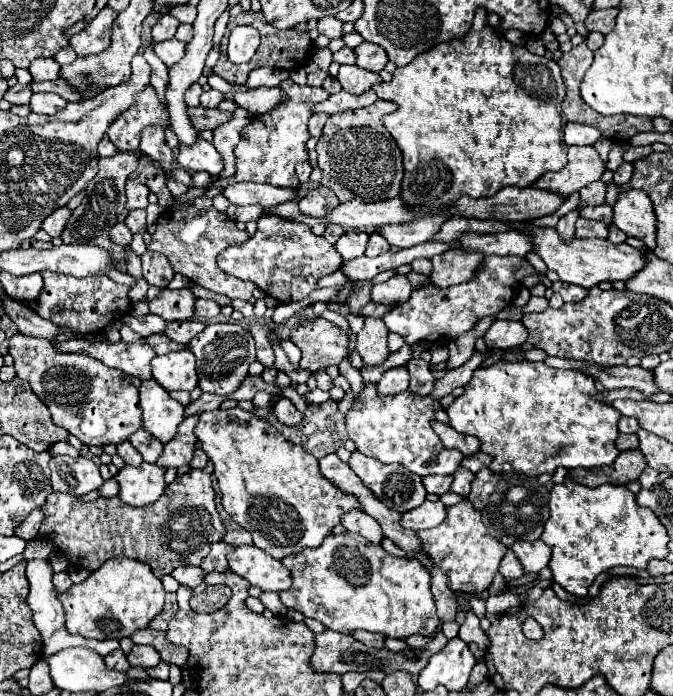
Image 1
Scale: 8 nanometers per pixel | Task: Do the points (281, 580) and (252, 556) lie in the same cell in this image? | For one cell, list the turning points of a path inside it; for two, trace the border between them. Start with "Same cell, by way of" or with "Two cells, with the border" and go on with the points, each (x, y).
Same cell, by way of (267, 567)

